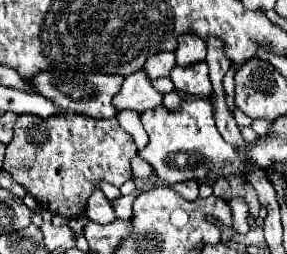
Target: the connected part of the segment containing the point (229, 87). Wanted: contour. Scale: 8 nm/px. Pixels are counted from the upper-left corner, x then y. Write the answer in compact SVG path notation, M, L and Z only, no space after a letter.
M229 67L229 71L225 73L225 91L227 91L227 105L229 105L229 111L233 111L233 89L235 89L235 81L233 81L233 75L235 75L235 67Z

